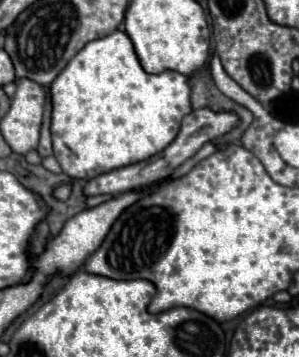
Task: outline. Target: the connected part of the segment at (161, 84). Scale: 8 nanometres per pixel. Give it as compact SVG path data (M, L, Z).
M114 31L84 45L84 49L80 49L80 53L76 53L76 57L72 57L72 61L62 69L56 81L52 81L50 99L54 157L62 171L72 179L94 179L106 171L144 161L164 151L176 139L182 117L192 111L188 79L176 71L162 71L160 75L146 73L124 31Z

